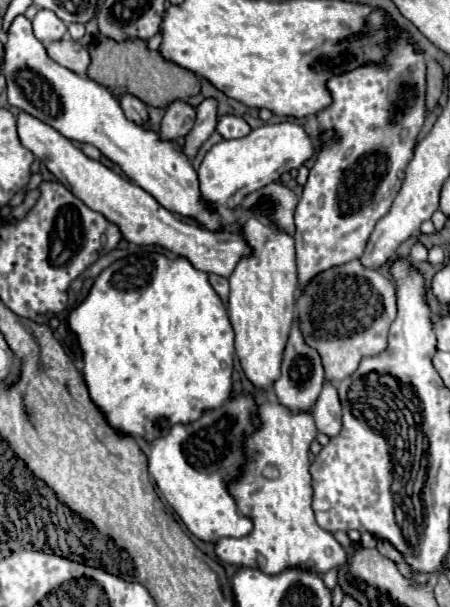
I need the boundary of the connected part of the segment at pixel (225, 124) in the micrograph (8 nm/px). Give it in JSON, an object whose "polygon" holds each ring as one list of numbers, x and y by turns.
{"polygon":[[234,114,222,116,222,118,218,120,218,124,216,124,216,132,218,132,222,138,226,138,226,140,230,140,230,138,242,138,242,136,246,136,250,130,252,130,252,128,246,124,246,120,240,118,240,116,234,116]]}

